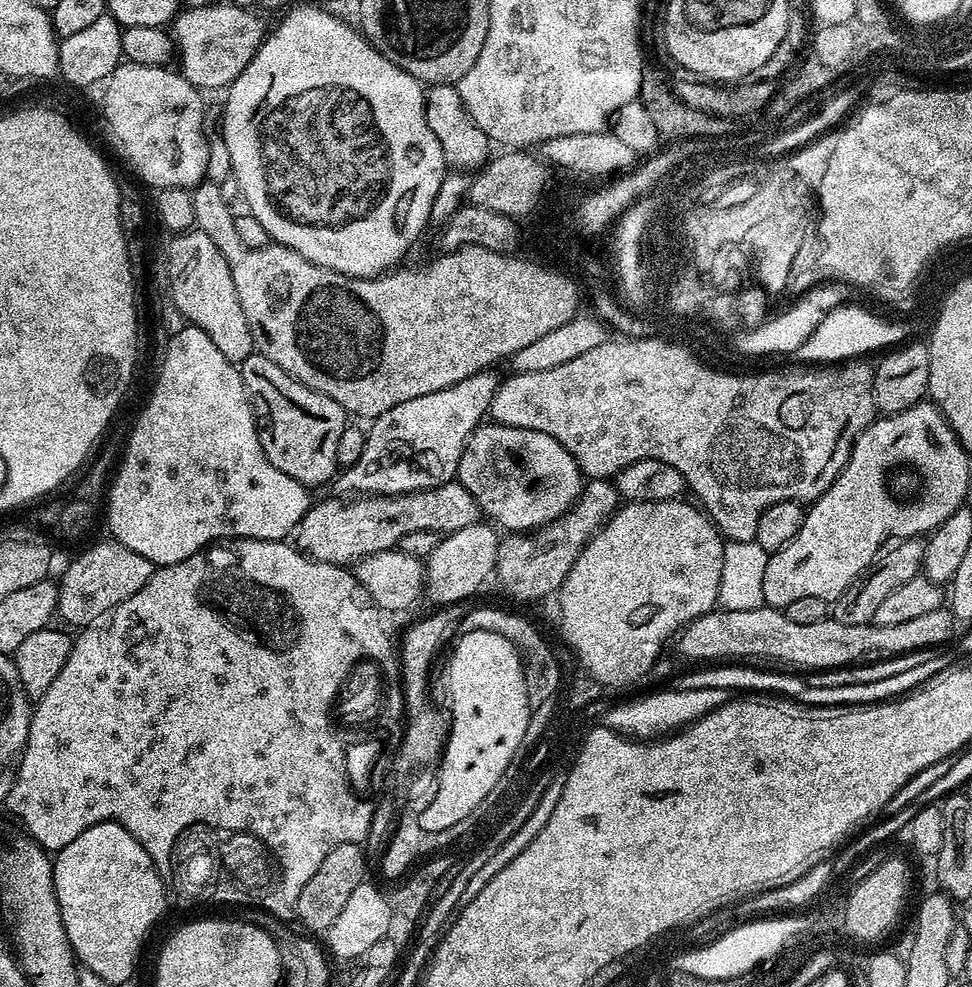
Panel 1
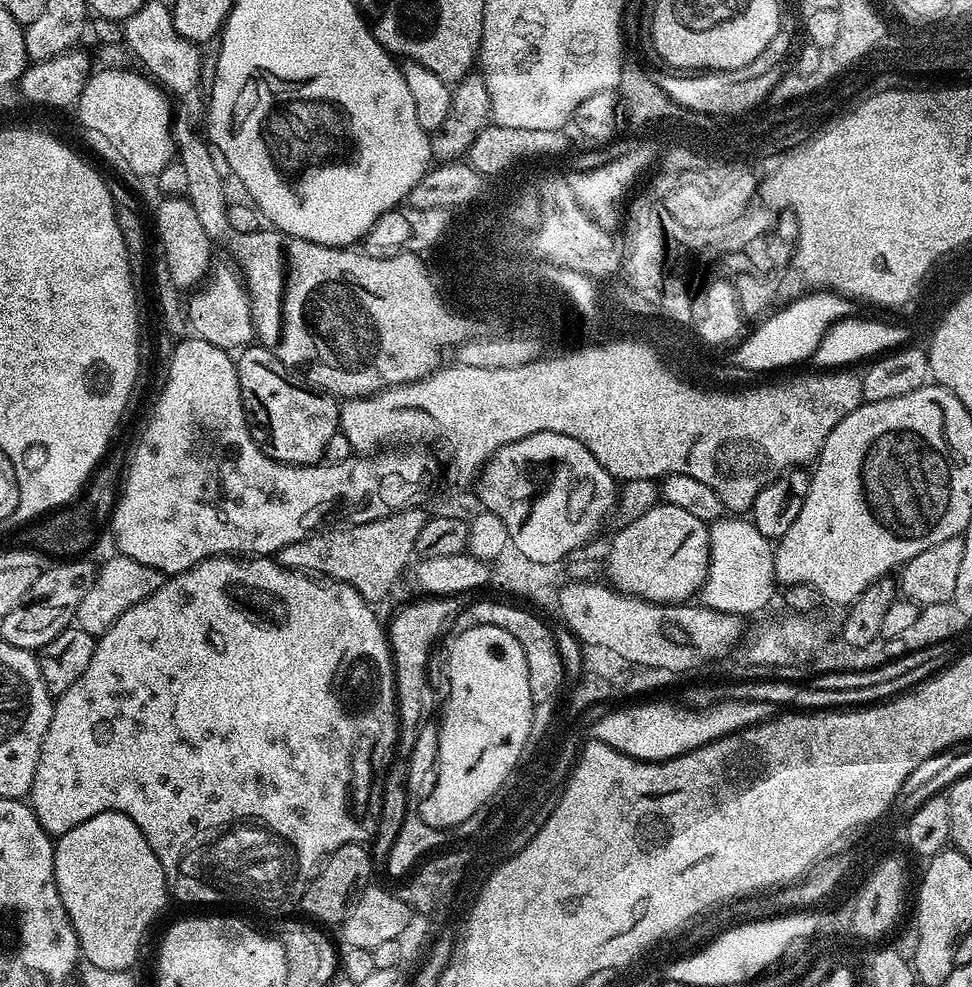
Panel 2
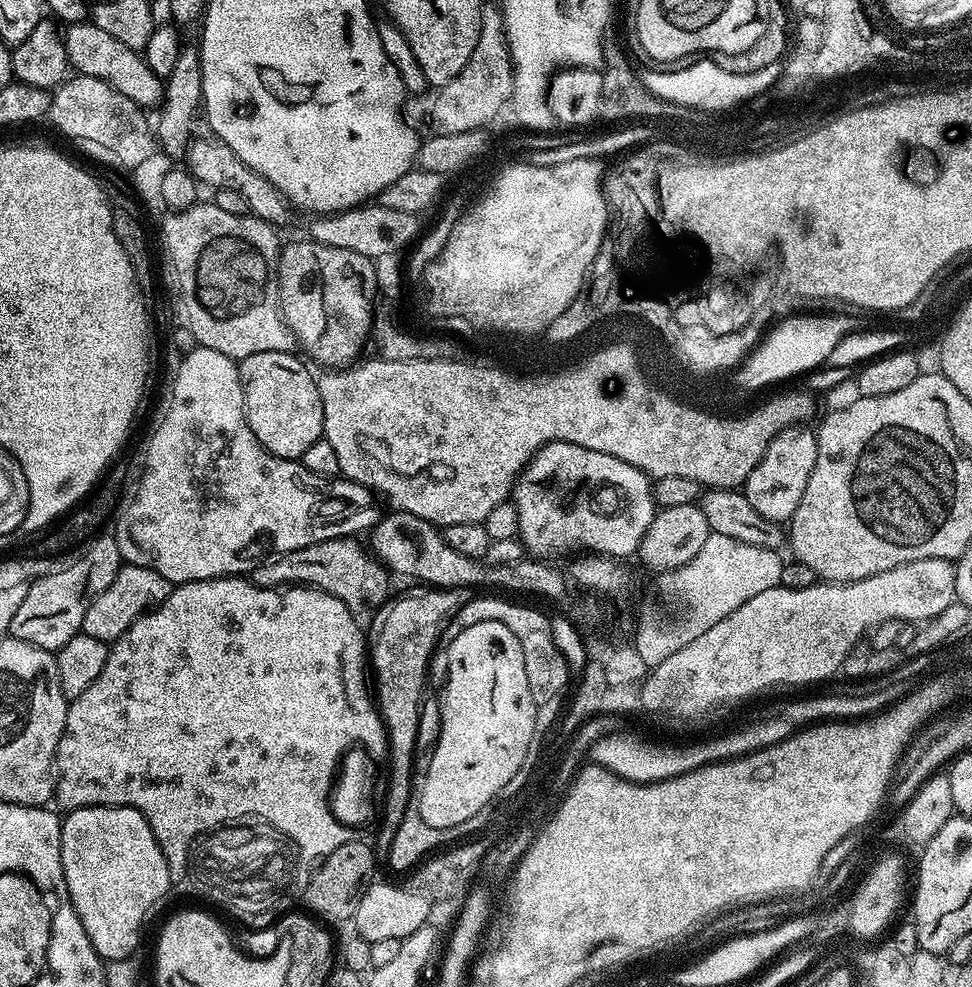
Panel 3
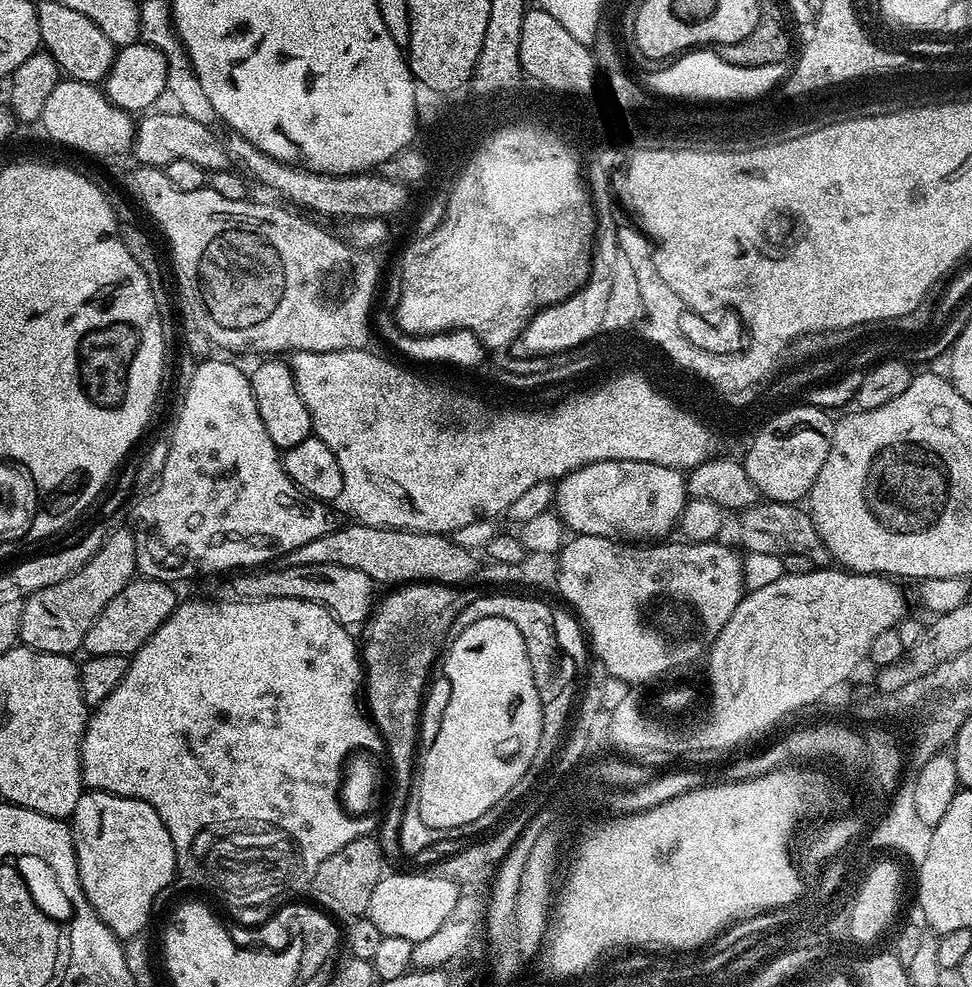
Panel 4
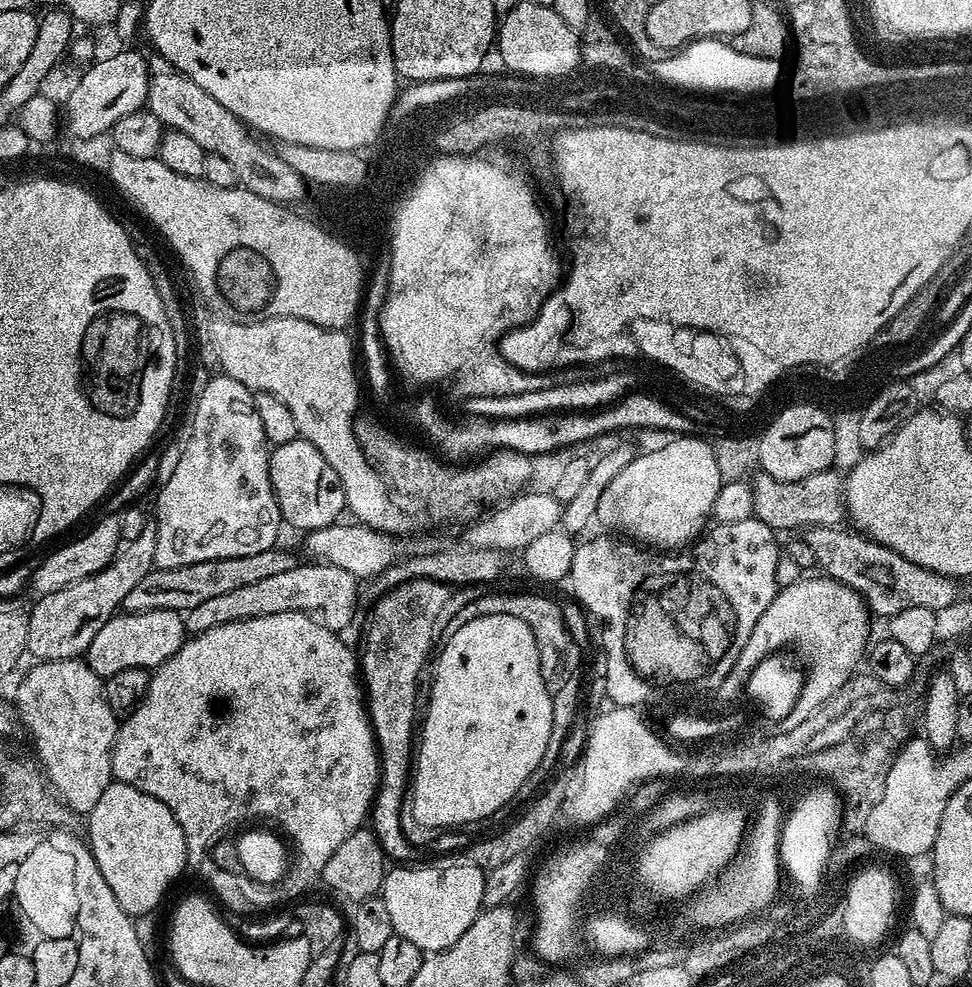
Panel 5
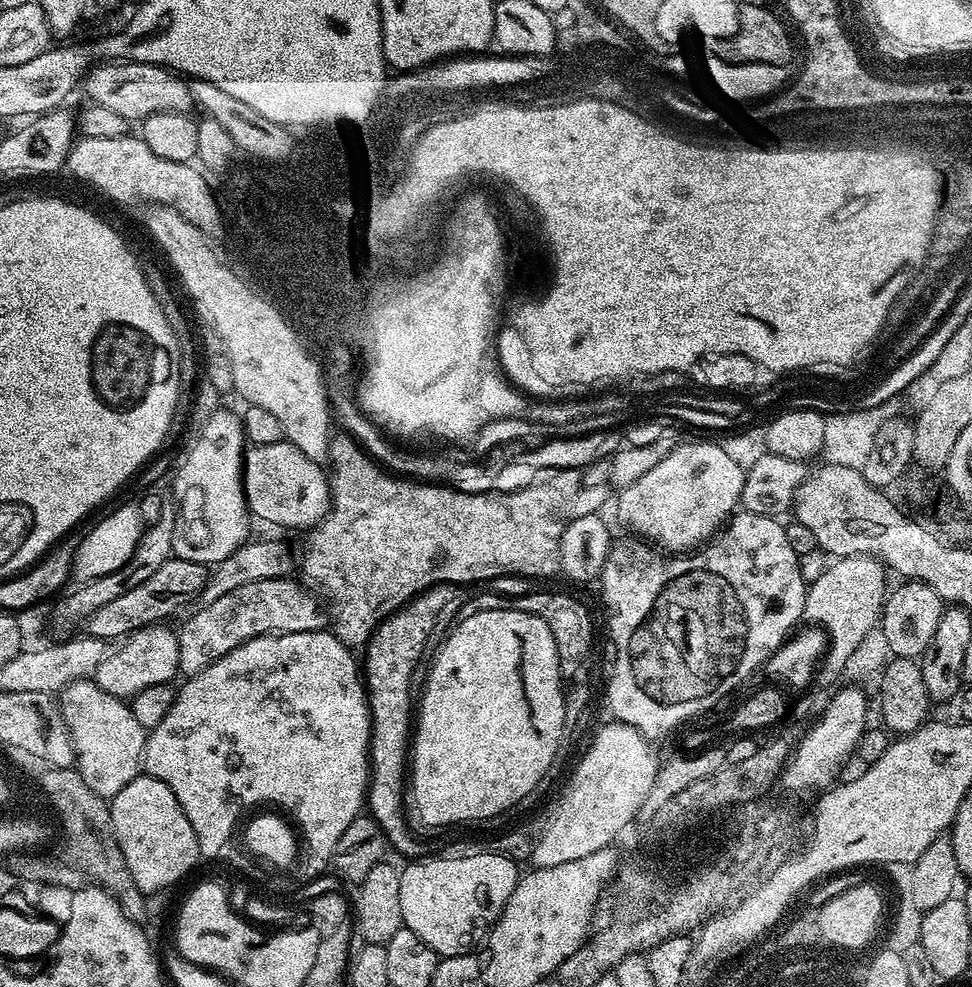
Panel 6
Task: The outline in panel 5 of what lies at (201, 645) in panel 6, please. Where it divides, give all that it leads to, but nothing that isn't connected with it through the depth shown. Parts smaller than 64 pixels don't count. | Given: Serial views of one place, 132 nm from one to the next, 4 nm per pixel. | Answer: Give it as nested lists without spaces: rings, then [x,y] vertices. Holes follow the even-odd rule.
[[[298,562],[294,570],[285,570],[282,574],[273,574],[270,578],[262,578],[250,586],[241,586],[238,590],[230,590],[227,594],[218,594],[198,606],[194,606],[184,616],[184,627],[189,633],[205,632],[214,626],[222,626],[226,622],[245,620],[266,614],[282,614],[283,612],[306,612],[320,624],[325,624],[334,633],[343,633],[343,628],[352,624],[356,616],[356,599],[360,596],[361,581],[357,580],[350,570],[323,562]]]

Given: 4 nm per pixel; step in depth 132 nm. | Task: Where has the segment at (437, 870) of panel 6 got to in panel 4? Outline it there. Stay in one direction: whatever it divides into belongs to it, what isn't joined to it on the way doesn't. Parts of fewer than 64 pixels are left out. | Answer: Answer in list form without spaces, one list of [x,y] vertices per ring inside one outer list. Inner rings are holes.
[[[396,872],[386,874],[374,886],[374,895],[370,898],[367,910],[368,919],[378,926],[384,936],[406,938],[413,942],[430,938],[442,922],[454,910],[454,904],[462,893],[462,888],[455,880],[448,880],[445,876],[433,874],[423,876],[420,872]]]

